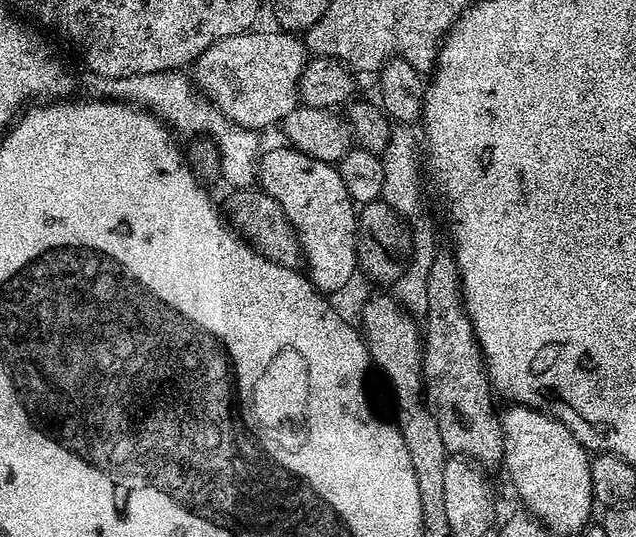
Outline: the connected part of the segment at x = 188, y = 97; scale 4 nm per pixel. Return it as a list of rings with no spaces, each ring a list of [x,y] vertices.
[[[186,71],[133,74],[121,78],[105,78],[97,75],[96,72],[87,72],[84,77],[84,80],[83,77],[81,80],[81,88],[87,91],[84,93],[88,97],[134,104],[136,108],[144,109],[159,117],[176,133],[184,132],[185,135],[191,136],[187,138],[199,138],[204,134],[210,134],[221,154],[222,179],[228,180],[232,189],[250,188],[256,183],[261,159],[260,133],[254,128],[246,128],[231,121],[220,108],[216,108],[214,103],[199,91]]]

